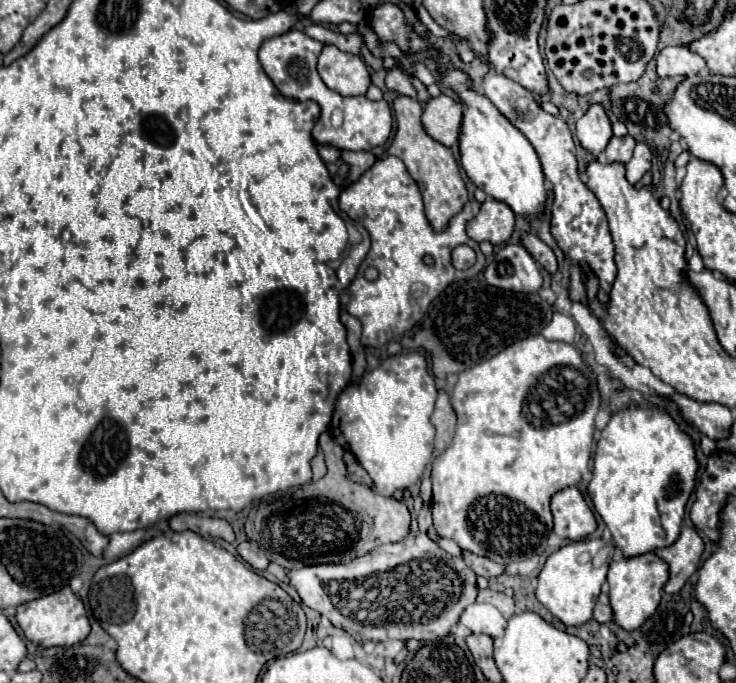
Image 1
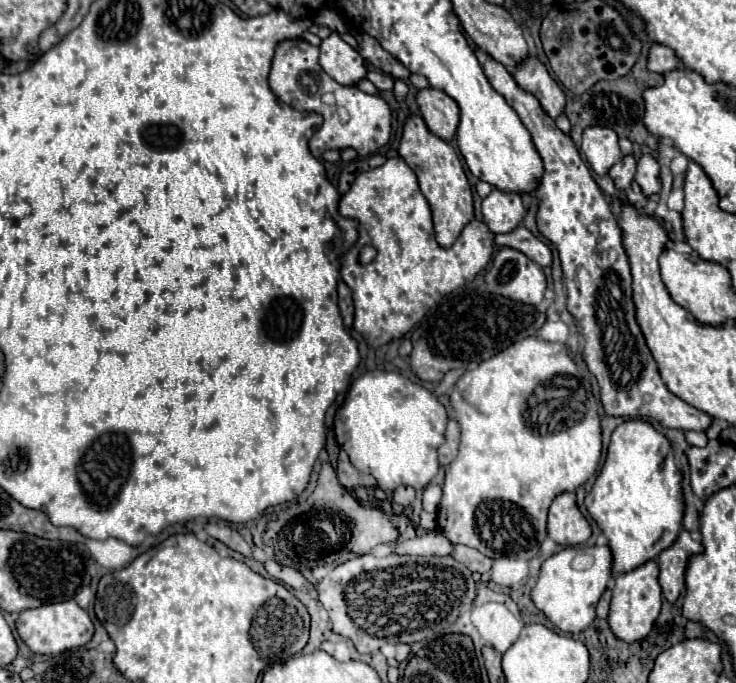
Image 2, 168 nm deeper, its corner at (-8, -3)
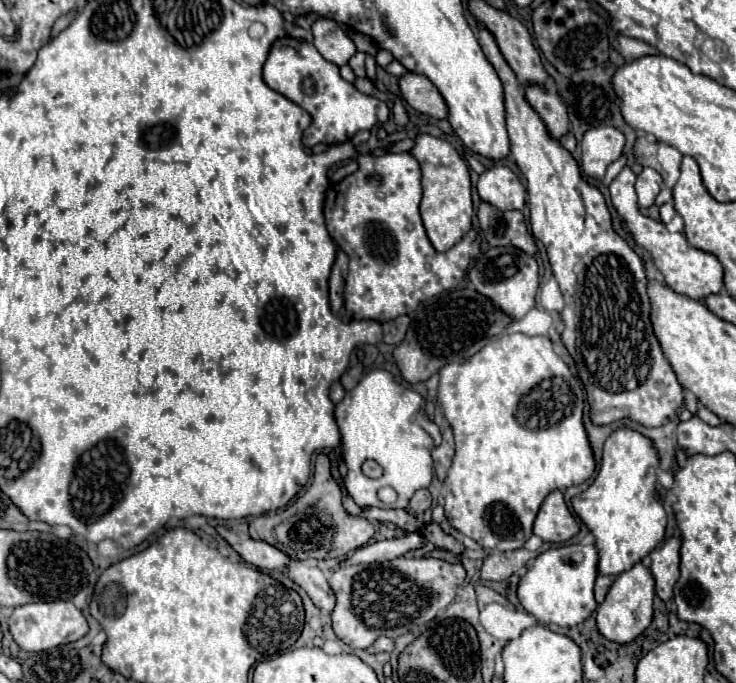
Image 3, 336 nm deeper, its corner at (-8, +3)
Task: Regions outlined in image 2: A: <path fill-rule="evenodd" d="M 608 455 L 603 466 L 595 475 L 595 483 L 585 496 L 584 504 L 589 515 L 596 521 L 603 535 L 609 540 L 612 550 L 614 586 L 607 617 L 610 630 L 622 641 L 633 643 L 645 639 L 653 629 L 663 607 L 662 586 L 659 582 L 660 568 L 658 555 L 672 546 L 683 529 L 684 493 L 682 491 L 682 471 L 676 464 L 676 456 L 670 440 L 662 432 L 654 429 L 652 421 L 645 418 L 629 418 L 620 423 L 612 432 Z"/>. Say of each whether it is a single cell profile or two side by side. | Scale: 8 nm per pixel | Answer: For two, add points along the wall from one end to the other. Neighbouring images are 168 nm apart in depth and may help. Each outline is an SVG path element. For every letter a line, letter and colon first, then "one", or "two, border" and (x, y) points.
A: two, border (656, 560), (652, 558), (626, 572), (619, 572), (614, 575)

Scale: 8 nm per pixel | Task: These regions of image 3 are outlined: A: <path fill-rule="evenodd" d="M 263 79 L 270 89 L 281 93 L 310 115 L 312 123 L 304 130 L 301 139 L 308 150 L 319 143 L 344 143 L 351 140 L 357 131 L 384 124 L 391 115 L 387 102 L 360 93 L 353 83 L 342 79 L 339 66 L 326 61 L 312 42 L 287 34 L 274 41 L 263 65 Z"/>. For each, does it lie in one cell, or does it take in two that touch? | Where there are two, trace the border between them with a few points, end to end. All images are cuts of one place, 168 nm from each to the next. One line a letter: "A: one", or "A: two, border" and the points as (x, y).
A: one

